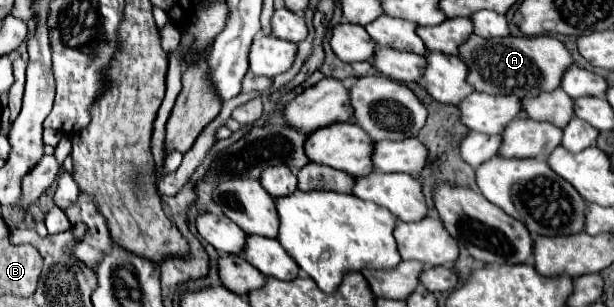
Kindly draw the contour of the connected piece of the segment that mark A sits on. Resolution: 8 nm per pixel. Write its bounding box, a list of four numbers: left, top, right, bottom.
[457,35,573,97]

